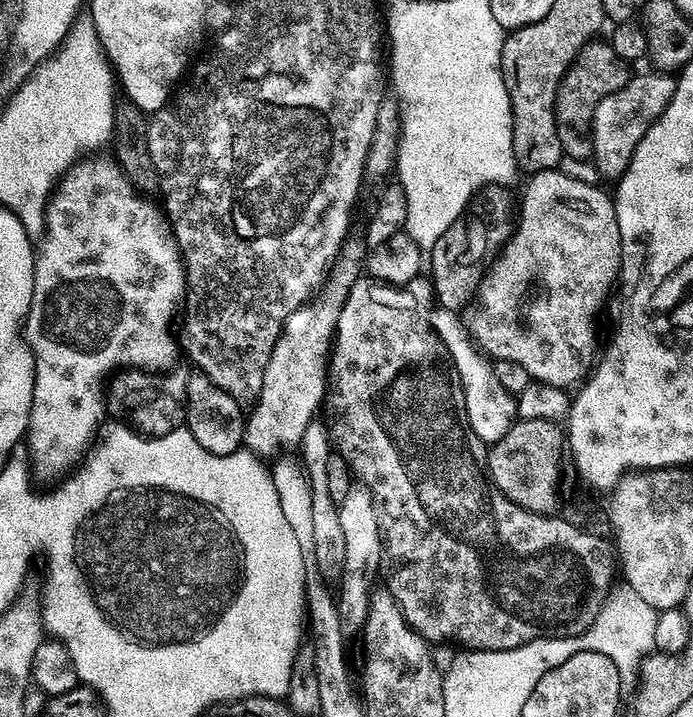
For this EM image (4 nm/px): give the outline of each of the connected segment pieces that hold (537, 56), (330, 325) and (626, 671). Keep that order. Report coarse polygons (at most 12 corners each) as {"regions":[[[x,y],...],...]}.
{"regions":[[[534,22],[500,51],[514,154],[529,173],[565,159],[556,95],[601,35]],[[336,292],[290,318],[244,425],[260,458],[295,449],[325,403]],[[632,588],[609,593],[595,622],[576,636],[635,689],[655,649],[660,614]]]}

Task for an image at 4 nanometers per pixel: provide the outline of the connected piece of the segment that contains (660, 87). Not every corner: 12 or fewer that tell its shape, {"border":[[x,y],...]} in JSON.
{"border":[[668,70],[633,75],[594,110],[592,154],[619,178],[676,89]]}

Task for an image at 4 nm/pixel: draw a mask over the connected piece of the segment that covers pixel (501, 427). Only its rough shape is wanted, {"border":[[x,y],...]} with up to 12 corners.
{"border":[[450,308],[428,325],[444,343],[474,434],[489,446],[512,429],[516,396]]}

